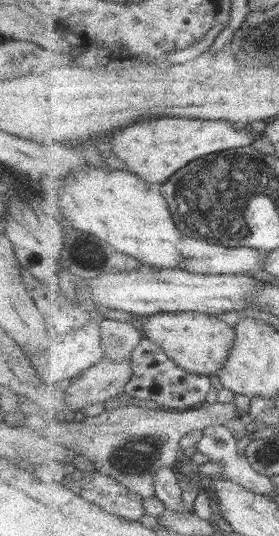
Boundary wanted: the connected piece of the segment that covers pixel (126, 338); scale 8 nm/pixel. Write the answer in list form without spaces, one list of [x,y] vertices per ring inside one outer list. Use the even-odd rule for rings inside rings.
[[[101,318],[101,320],[98,319],[98,322],[102,336],[102,348],[106,350],[106,358],[104,359],[114,360],[114,362],[130,360],[134,349],[144,338],[142,329],[136,329],[131,322],[126,321]]]

